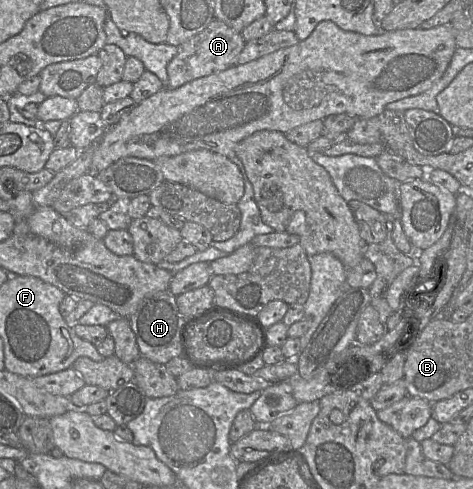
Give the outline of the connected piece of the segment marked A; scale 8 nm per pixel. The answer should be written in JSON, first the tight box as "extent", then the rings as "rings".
{"extent":[165,18,245,89],"rings":[[[214,18],[203,31],[178,47],[177,54],[167,65],[168,79],[165,87],[175,89],[197,78],[237,65],[238,57],[244,46],[245,41],[240,32]]]}

